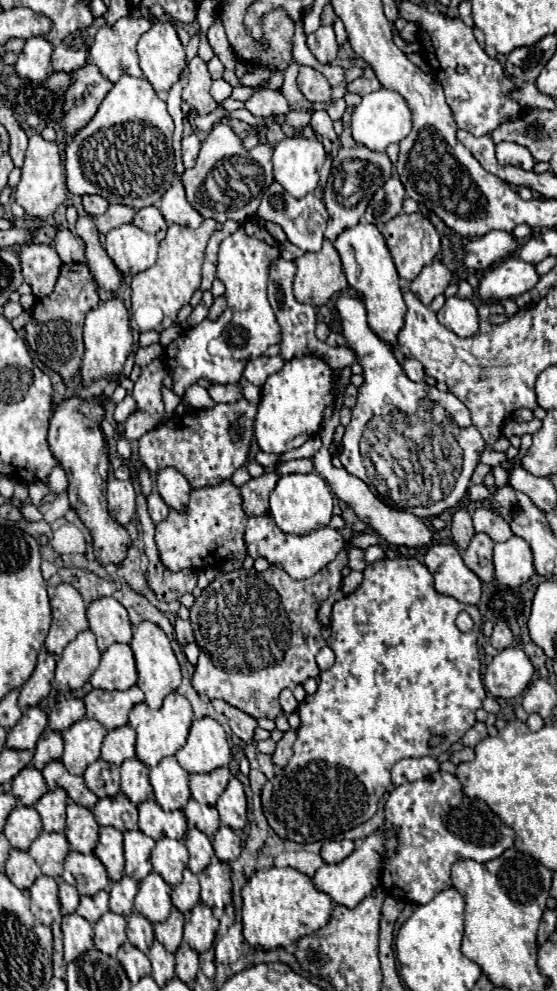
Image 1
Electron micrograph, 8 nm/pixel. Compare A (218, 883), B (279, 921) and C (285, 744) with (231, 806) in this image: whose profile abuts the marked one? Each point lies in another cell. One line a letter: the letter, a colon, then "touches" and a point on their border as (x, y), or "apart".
A: apart
B: apart
C: apart

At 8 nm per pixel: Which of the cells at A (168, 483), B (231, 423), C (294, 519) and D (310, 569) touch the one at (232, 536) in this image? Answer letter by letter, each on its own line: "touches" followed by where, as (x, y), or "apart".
A: touches (184, 506)
B: touches (211, 485)
C: apart
D: touches (244, 538)

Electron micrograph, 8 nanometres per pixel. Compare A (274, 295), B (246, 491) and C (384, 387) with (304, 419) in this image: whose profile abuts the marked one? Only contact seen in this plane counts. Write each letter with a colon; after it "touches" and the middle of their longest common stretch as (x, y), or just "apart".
A: touches (317, 356)
B: apart
C: apart

